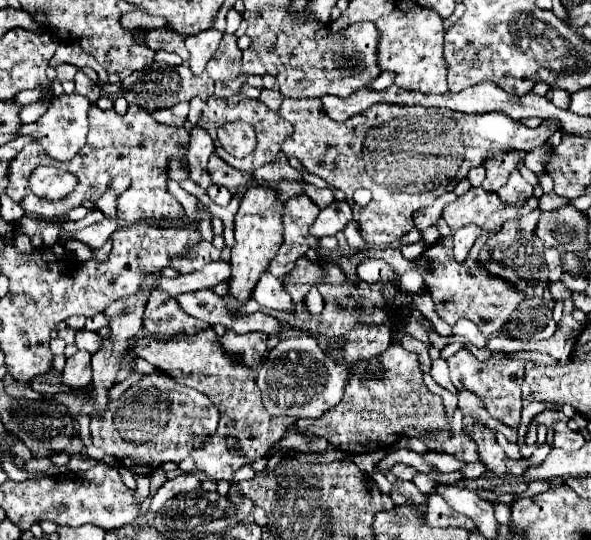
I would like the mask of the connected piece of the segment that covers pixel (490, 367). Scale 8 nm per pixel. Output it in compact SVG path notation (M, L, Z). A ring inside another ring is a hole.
M461 349L459 353L455 353L447 359L447 365L449 365L451 381L459 391L461 389L473 391L477 397L483 399L491 417L503 421L509 427L519 425L519 419L521 419L521 375L523 375L521 361L511 361L511 359L479 361L475 355L471 355L471 351Z

